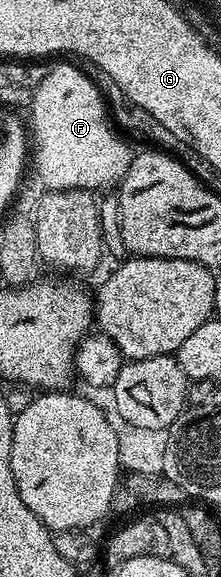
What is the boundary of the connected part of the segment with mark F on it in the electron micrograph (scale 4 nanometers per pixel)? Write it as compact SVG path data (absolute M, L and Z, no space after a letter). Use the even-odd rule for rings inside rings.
M56 64L44 77L40 80L40 85L36 88L36 93L32 96L32 122L30 120L30 140L34 145L34 158L36 154L36 172L35 175L43 184L45 189L56 189L58 191L69 191L71 188L82 188L85 190L107 189L107 184L115 185L117 182L124 179L126 170L132 165L134 155L133 149L128 149L128 144L124 140L125 137L110 123L110 109L104 103L104 96L100 93L99 87L91 78L91 75L86 71L83 72L80 68L75 68L72 64Z

